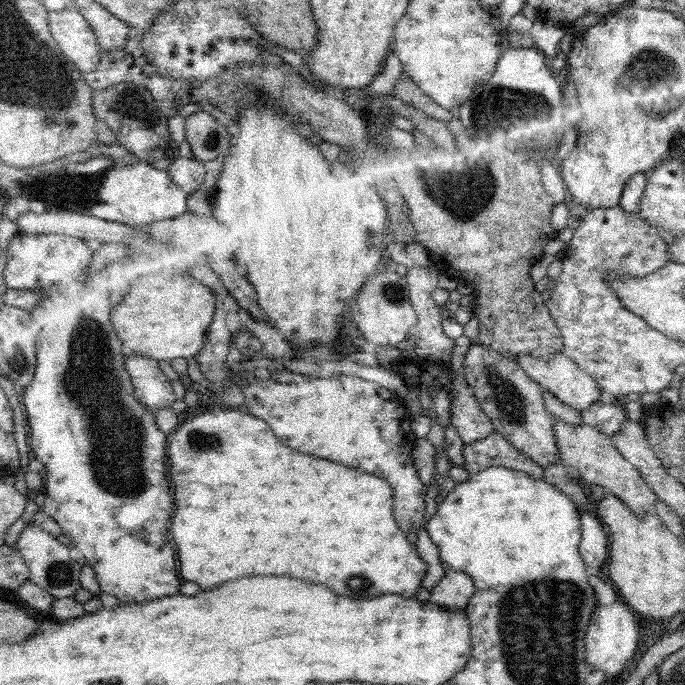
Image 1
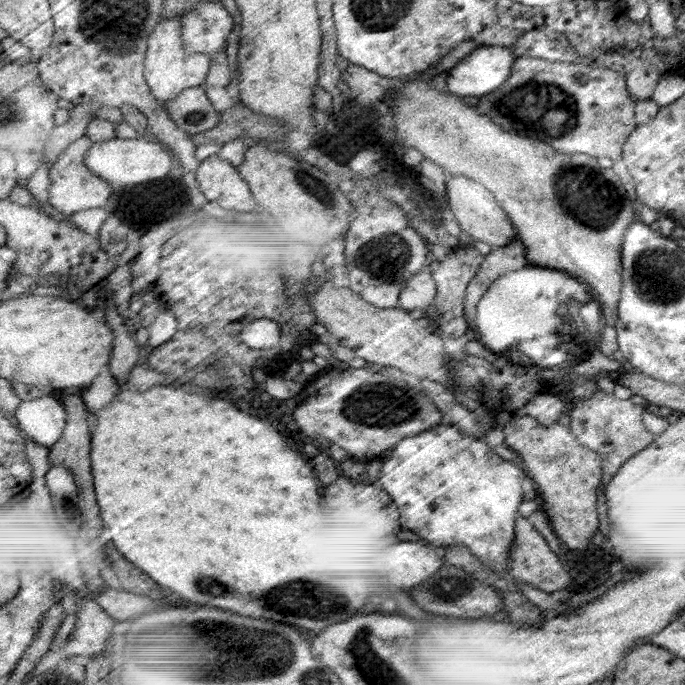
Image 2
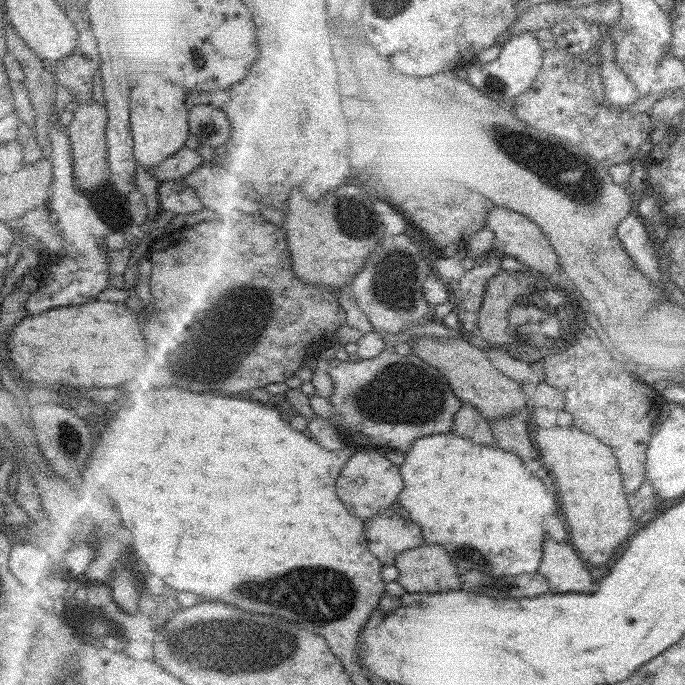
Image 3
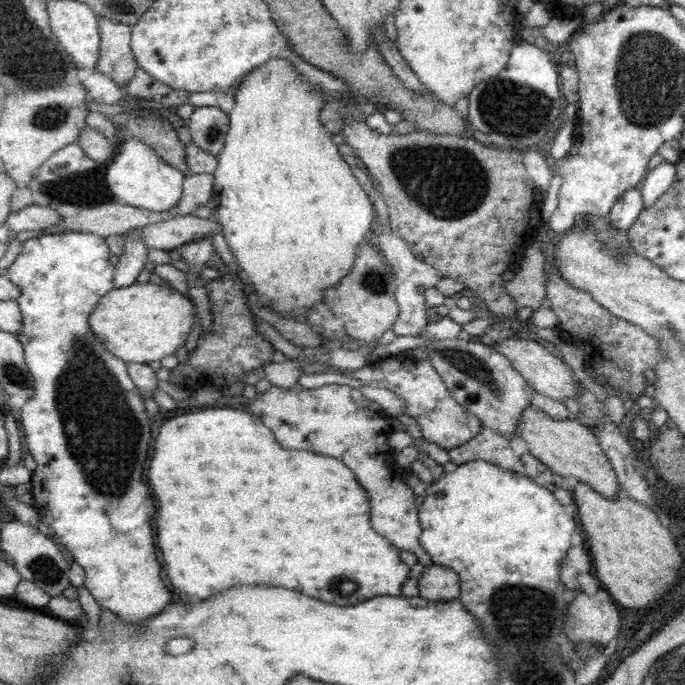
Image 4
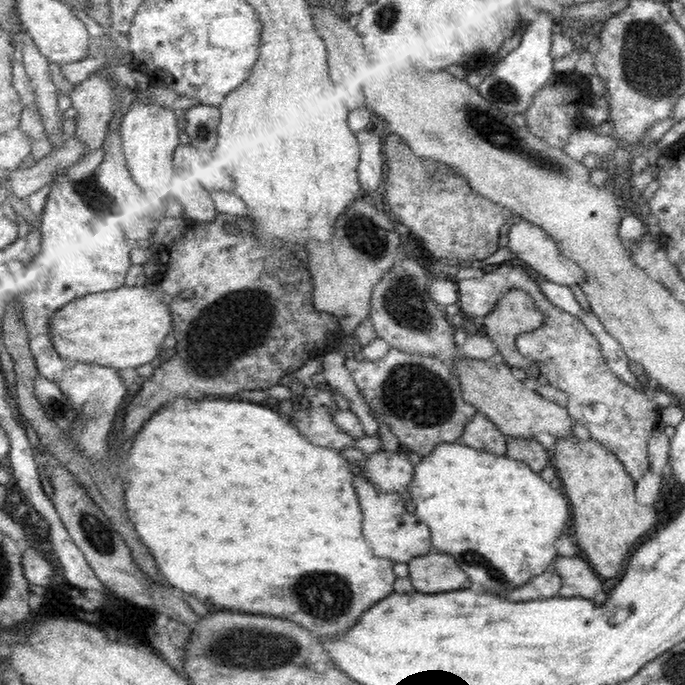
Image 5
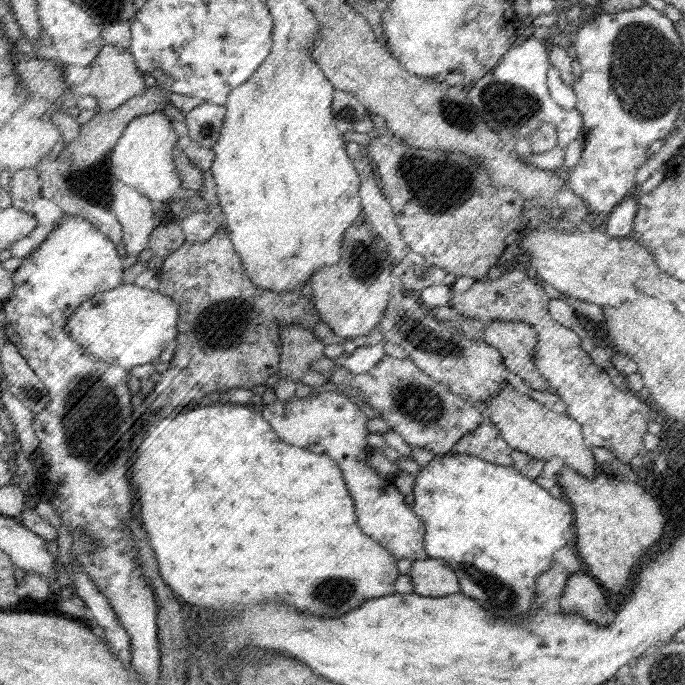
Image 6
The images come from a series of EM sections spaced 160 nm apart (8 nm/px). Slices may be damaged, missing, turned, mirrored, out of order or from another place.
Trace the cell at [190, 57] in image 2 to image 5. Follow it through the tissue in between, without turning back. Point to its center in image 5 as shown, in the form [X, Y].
[151, 132]

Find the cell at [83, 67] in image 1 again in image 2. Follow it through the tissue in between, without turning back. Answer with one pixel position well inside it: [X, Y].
[23, 10]

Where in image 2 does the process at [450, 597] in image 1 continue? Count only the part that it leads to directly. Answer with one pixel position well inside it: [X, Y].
[405, 564]

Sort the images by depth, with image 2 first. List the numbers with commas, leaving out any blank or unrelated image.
2, 3, 5, 6, 4, 1

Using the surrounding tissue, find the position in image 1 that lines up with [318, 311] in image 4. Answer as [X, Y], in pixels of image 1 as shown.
[326, 308]

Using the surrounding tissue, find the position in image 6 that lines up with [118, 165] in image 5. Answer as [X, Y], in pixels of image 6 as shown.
[124, 161]

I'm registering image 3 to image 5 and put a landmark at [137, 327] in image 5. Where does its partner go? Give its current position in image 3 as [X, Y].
[129, 338]

